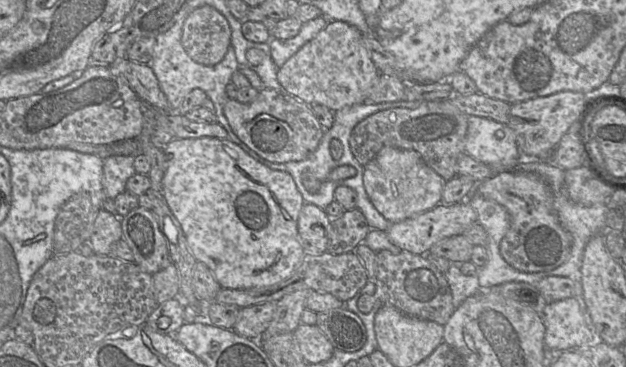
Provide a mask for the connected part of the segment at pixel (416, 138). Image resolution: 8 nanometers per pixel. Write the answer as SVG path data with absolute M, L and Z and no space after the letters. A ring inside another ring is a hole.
M449 99L422 101L415 109L389 108L366 117L354 127L349 139L350 149L362 166L384 147L414 150L429 167L449 181L456 176L459 156L465 153L468 117Z

